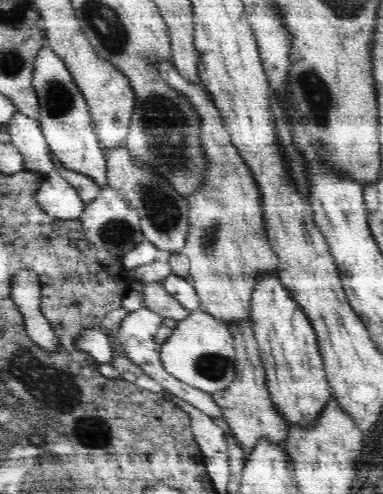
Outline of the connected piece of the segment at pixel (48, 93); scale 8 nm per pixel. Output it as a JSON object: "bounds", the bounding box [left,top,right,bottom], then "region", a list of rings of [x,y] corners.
{"bounds":[32,46,108,189],"region":[[[48,46],[40,48],[35,57],[32,85],[40,104],[37,120],[50,151],[54,152],[66,169],[87,175],[100,186],[100,189],[108,186],[104,149],[94,131],[90,108],[64,60]]]}

